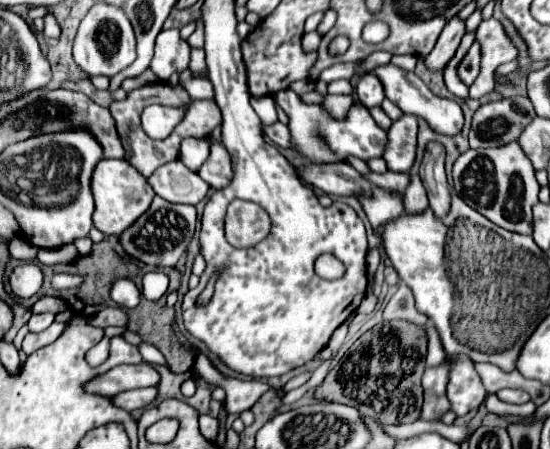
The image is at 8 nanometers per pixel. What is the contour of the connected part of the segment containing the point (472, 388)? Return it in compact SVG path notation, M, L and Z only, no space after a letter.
M447 356L447 358L453 360L447 384L447 398L451 402L451 412L455 412L457 416L465 416L483 404L487 392L469 358L463 356Z

